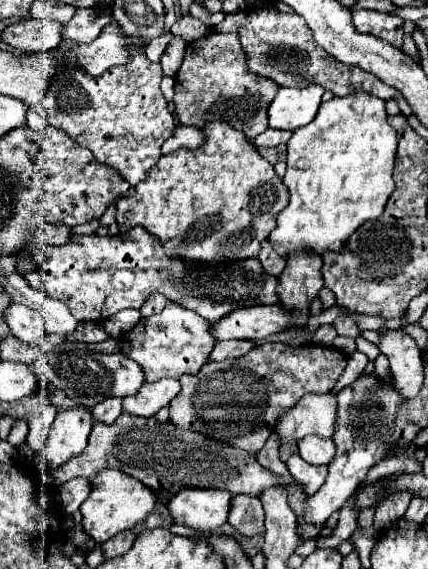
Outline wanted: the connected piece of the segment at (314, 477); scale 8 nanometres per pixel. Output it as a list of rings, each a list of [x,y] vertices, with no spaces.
[[[292,455],[288,461],[286,461],[286,467],[288,471],[292,473],[292,477],[296,481],[300,481],[308,493],[314,493],[322,487],[322,483],[326,481],[326,465],[310,465],[310,463],[304,463],[304,459],[300,459],[300,455]]]

